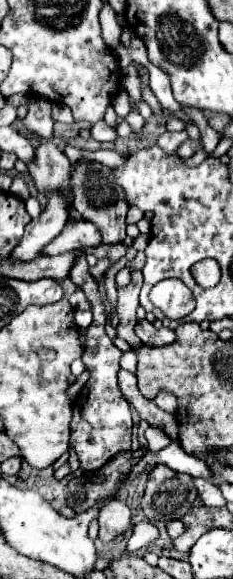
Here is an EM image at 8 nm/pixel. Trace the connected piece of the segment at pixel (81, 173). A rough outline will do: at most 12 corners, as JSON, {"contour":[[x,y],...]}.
{"contour":[[73,165],[73,209],[103,243],[127,237],[125,193],[109,167]]}

